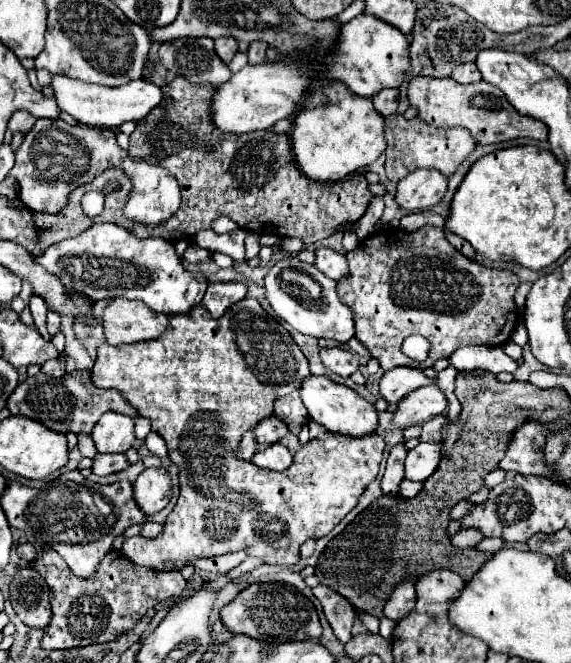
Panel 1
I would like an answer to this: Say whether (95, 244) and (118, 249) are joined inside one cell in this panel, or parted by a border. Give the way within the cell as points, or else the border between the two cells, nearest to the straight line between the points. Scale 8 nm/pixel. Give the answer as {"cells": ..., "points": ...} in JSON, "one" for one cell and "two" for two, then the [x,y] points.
{"cells":"one","points":[[106,248]]}

